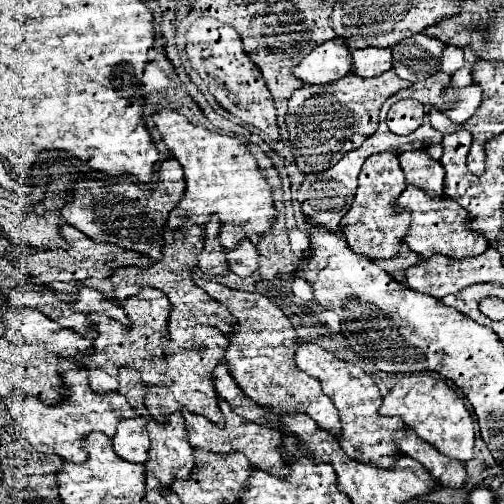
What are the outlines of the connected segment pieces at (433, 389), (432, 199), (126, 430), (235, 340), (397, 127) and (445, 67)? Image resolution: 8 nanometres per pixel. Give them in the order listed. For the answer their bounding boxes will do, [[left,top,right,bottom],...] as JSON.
[[379,373,473,462],[395,186,489,260],[113,408,149,464],[225,292,341,436],[387,100,423,134],[441,46,463,74]]

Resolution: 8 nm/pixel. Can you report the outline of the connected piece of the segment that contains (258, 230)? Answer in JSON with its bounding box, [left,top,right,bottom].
[153,108,279,250]

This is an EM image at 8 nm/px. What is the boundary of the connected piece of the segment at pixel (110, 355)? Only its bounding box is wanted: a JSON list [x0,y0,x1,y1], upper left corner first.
[89,288,169,394]

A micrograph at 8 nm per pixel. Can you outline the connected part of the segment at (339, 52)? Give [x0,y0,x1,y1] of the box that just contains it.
[293,40,353,84]

